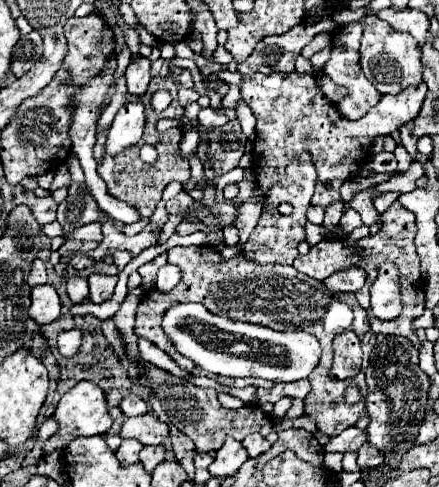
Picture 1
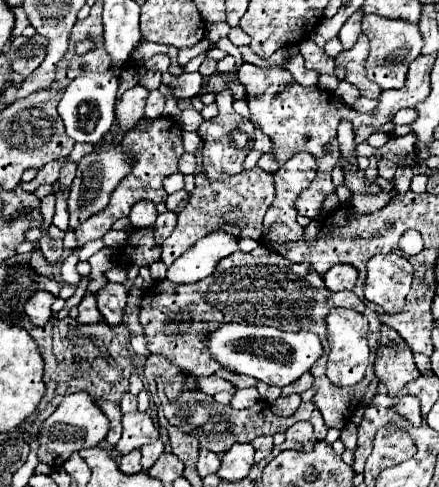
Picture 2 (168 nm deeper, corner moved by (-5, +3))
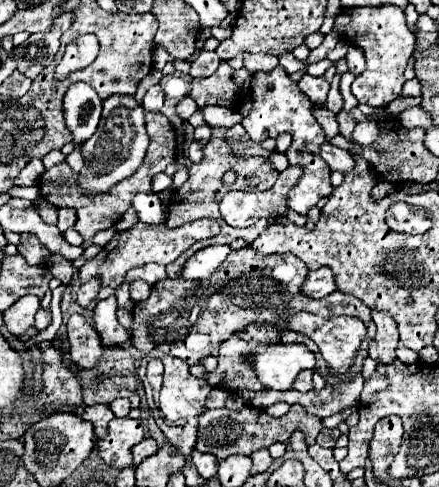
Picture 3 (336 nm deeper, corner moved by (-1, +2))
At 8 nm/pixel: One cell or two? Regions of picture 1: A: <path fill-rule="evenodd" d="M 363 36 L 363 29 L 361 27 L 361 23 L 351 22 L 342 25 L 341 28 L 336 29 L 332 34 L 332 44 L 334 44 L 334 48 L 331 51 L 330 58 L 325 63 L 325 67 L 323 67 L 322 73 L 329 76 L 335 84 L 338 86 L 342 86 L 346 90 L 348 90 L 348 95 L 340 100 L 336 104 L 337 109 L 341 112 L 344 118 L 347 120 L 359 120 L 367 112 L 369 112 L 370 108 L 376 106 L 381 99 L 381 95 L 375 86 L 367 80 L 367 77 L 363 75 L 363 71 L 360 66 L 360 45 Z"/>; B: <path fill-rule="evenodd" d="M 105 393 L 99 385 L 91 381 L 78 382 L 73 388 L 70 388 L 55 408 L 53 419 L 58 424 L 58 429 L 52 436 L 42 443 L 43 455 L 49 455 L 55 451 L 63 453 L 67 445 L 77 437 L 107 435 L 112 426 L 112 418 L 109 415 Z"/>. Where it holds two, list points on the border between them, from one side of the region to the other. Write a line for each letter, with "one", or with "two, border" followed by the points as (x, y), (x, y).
A: one
B: one

